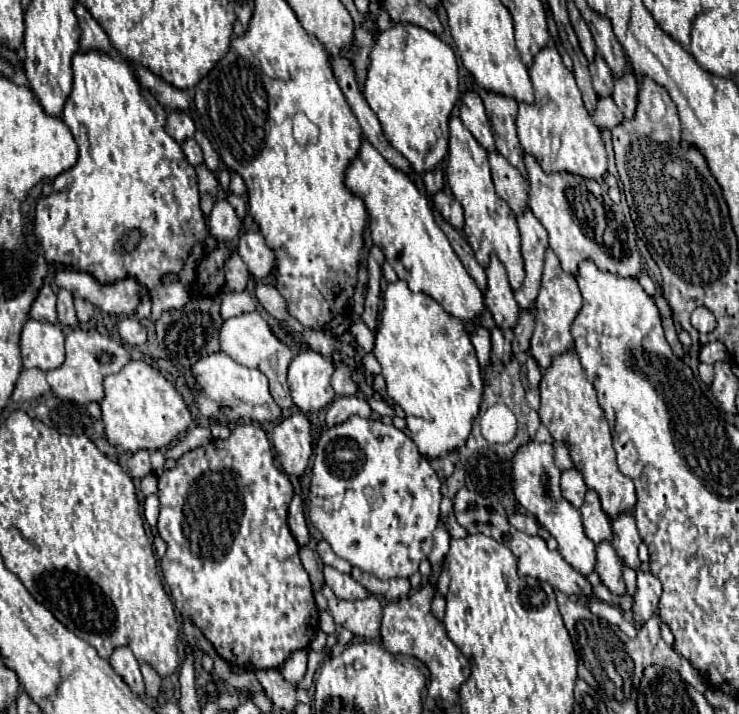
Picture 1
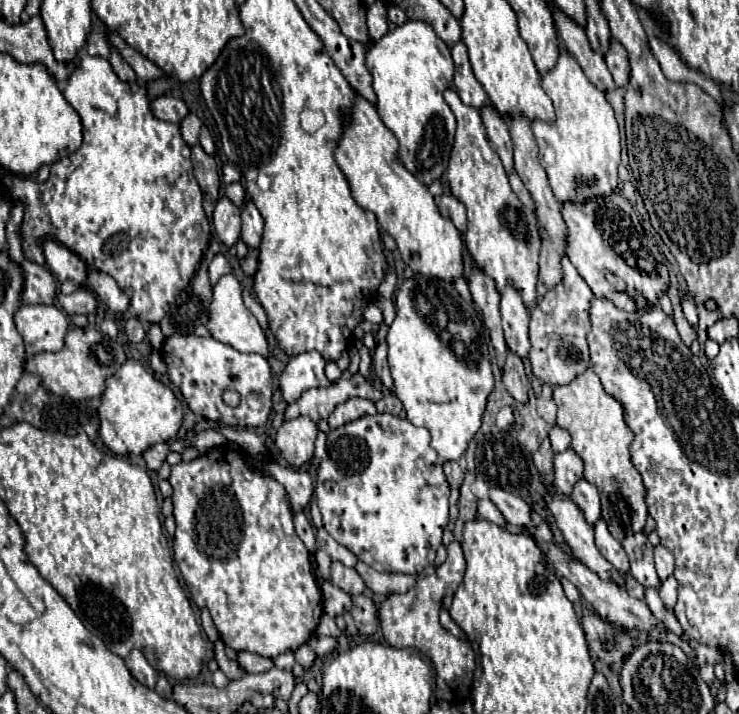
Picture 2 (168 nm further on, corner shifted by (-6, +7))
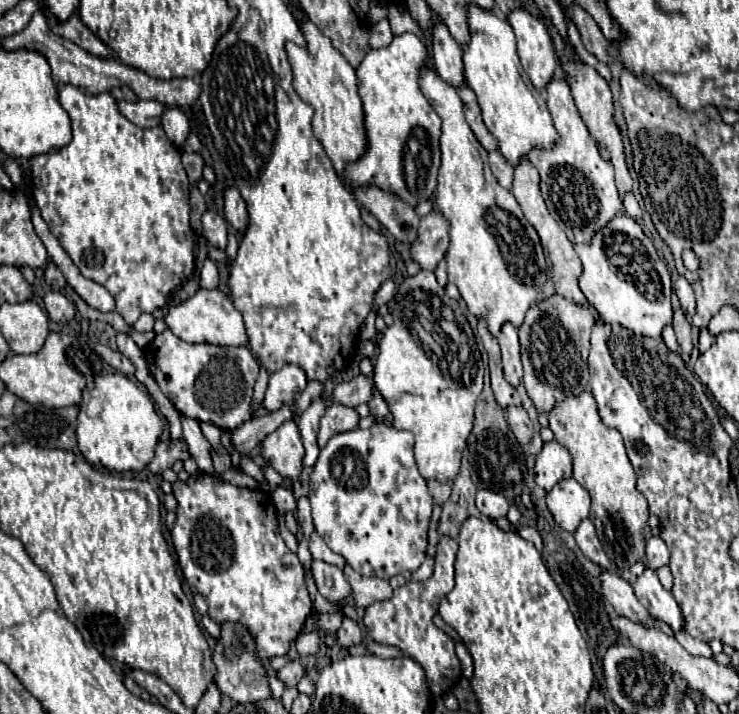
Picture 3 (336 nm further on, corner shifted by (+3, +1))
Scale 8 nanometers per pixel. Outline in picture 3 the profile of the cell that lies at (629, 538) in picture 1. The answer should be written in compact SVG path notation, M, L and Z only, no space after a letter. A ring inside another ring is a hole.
M646 568L642 576L632 584L636 598L650 610L650 614L662 622L666 622L674 632L684 630L684 616L680 606L676 604L672 592L664 590L656 572Z

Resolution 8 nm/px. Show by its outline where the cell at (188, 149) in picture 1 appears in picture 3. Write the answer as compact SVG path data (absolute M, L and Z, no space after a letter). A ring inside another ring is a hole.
M166 108L160 120L160 126L166 132L168 140L178 148L184 144L186 136L190 134L190 122L184 116L184 112L178 108Z

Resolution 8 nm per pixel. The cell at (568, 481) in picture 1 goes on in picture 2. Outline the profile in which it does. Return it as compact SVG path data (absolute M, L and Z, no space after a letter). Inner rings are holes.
M569 448L561 454L555 454L555 488L561 494L571 494L575 482L583 478L583 462Z

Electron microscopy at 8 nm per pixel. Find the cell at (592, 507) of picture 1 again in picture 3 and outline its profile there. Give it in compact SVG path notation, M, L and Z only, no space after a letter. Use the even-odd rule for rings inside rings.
M574 478L560 480L550 492L546 492L546 502L556 524L566 532L574 532L590 512L590 494Z

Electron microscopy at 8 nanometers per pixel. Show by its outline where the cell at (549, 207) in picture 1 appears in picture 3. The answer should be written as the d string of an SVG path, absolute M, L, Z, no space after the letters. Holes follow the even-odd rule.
M618 214L590 244L576 244L574 248L584 266L580 288L602 320L606 324L620 324L636 336L660 338L664 326L672 324L670 272L640 224L626 214ZM654 262L660 266L654 266Z

